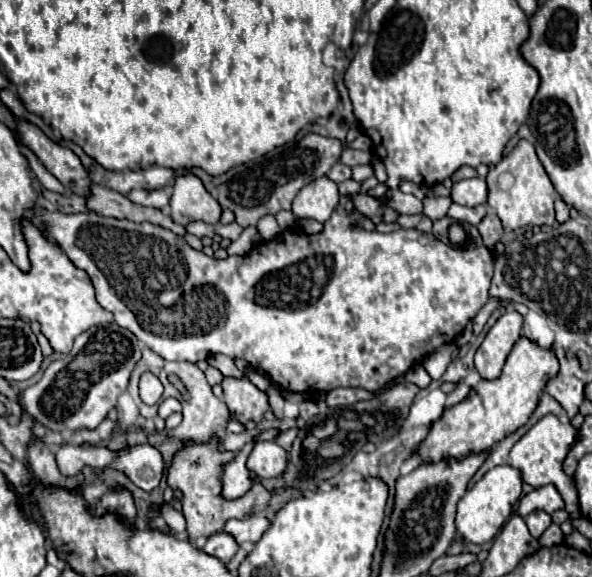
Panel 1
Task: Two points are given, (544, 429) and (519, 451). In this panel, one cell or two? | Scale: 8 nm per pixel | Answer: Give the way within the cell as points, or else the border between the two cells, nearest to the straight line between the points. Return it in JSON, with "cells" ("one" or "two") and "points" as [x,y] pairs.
{"cells":"one","points":[[530,439]]}

